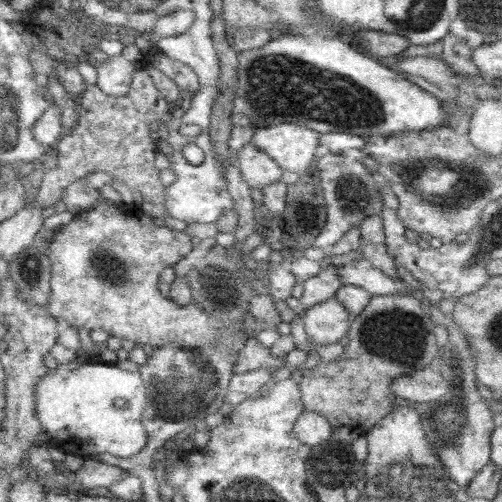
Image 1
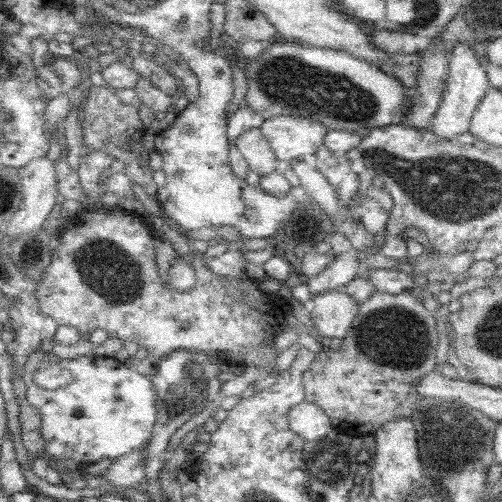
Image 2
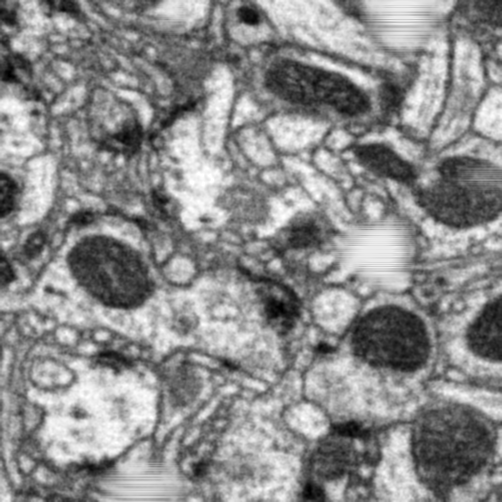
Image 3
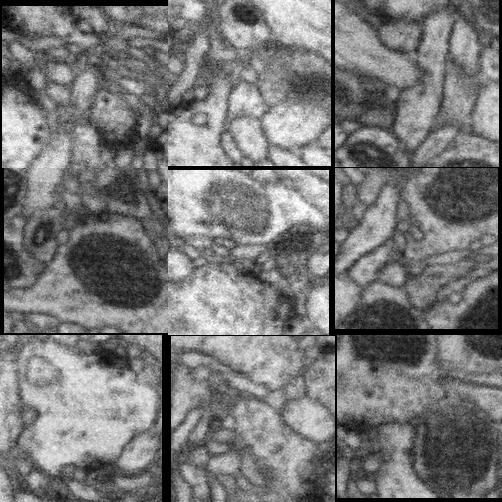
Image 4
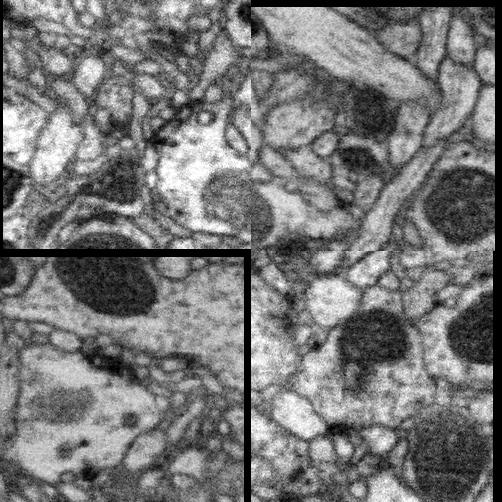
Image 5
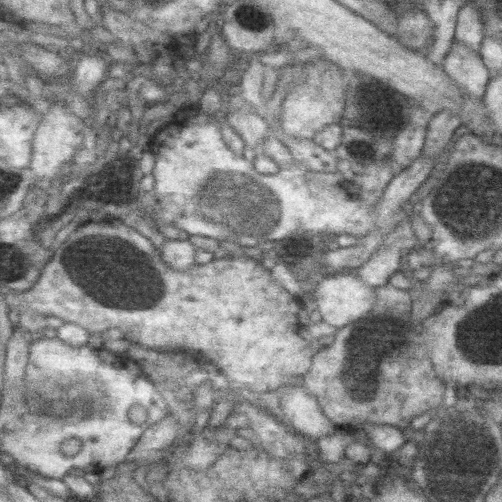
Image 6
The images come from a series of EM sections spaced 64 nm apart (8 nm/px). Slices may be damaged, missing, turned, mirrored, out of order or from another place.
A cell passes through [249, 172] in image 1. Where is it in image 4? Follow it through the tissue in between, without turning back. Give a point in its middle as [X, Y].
[250, 133]

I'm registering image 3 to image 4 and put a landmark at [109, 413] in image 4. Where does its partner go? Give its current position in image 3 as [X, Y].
[115, 414]

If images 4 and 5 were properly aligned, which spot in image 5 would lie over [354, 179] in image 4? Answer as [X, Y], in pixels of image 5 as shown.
[351, 191]

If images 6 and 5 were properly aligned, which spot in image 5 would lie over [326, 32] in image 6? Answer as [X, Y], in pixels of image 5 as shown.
[318, 38]

